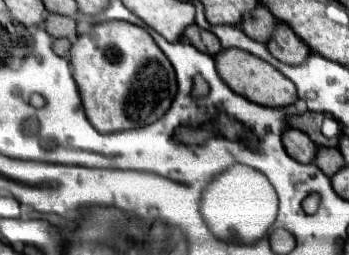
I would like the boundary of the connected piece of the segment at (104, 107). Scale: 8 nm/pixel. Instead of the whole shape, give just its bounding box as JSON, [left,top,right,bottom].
[69,20,177,134]

